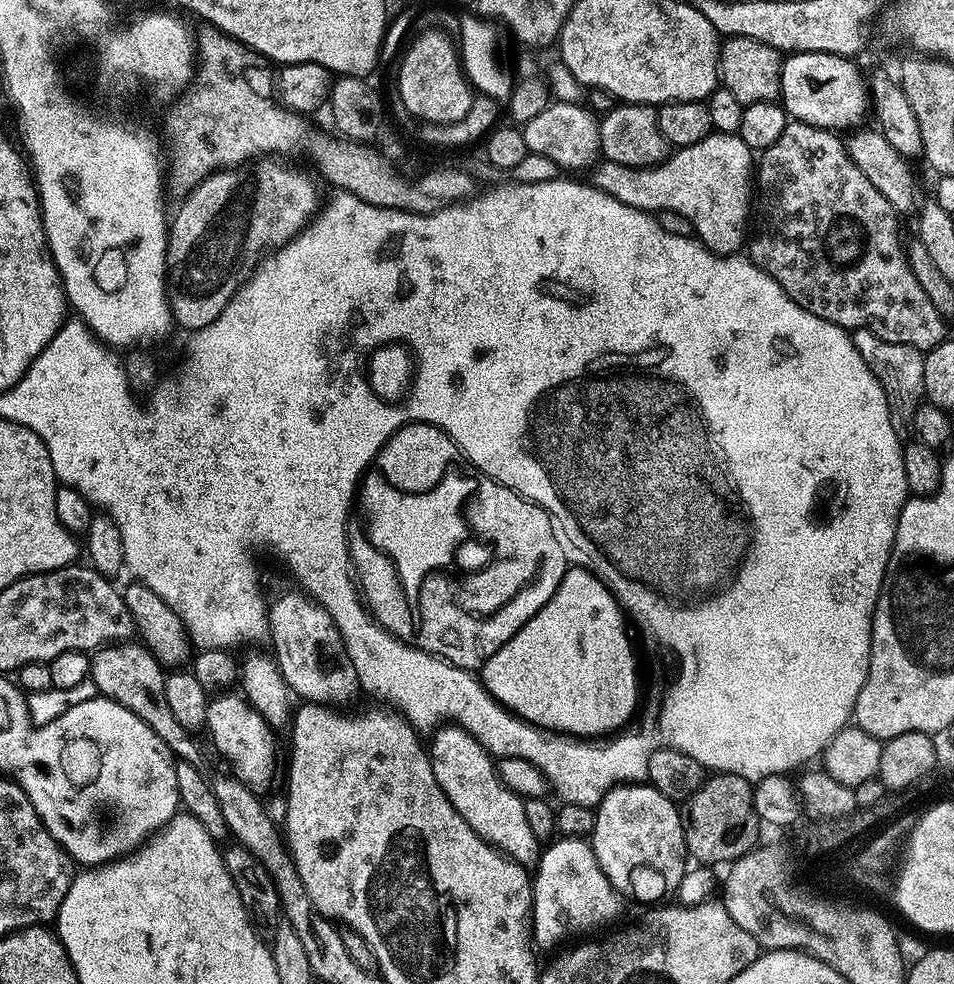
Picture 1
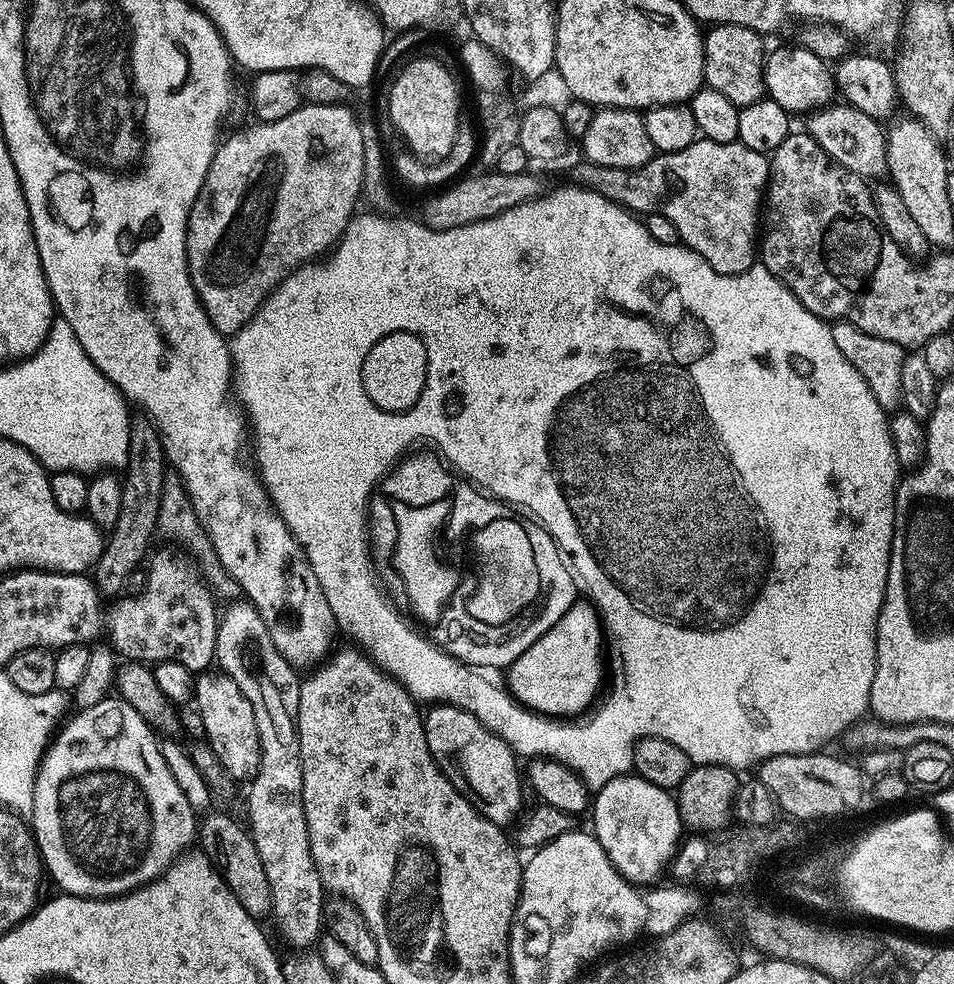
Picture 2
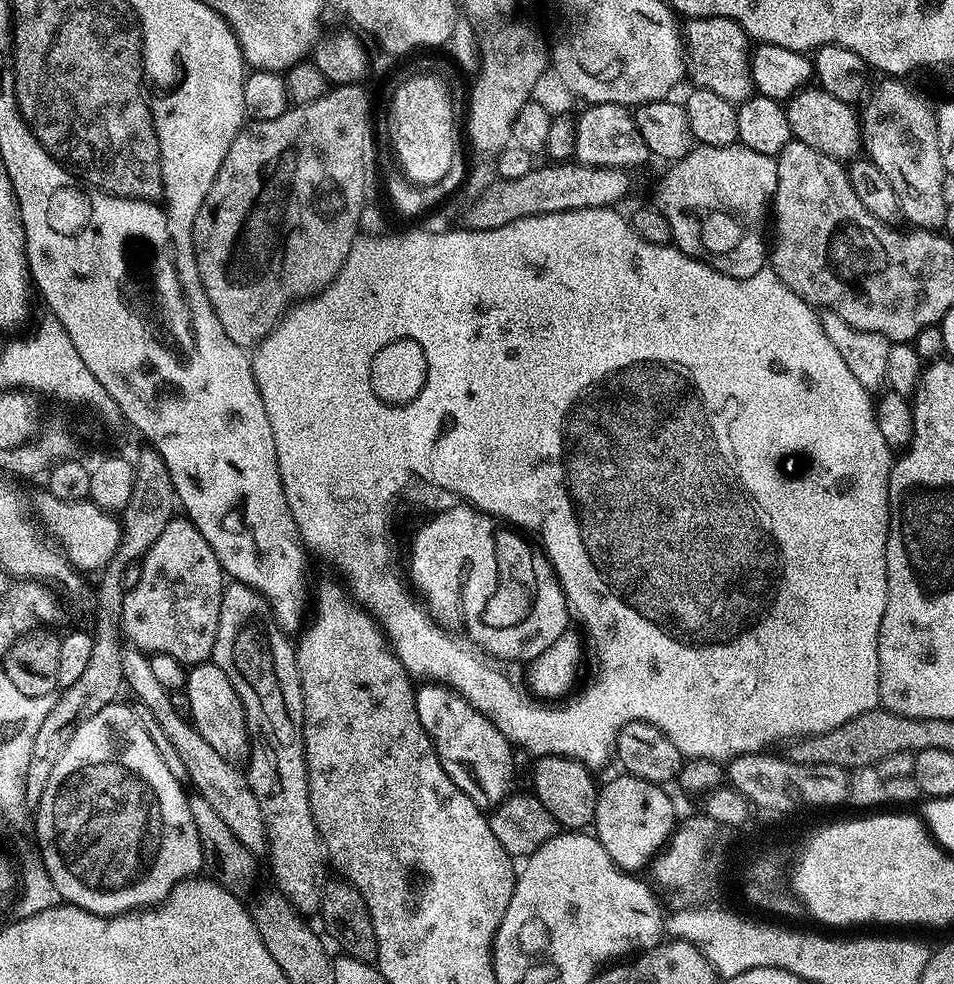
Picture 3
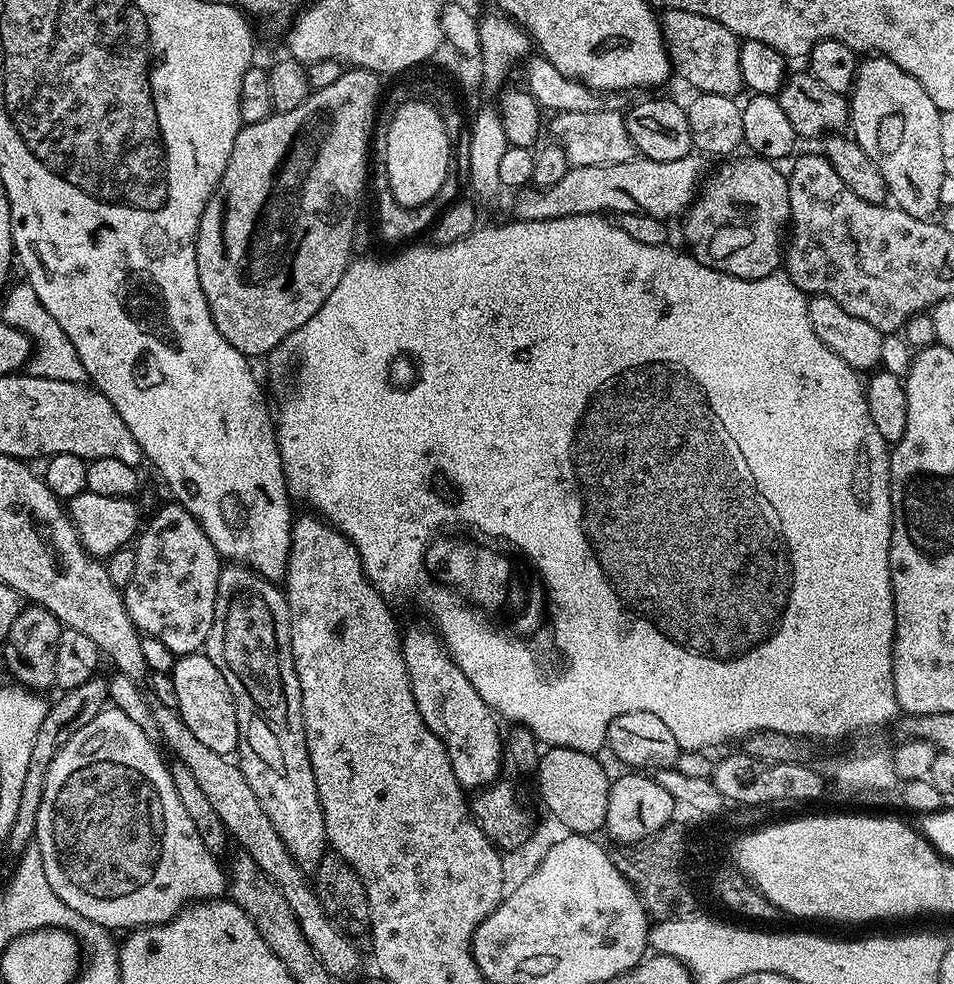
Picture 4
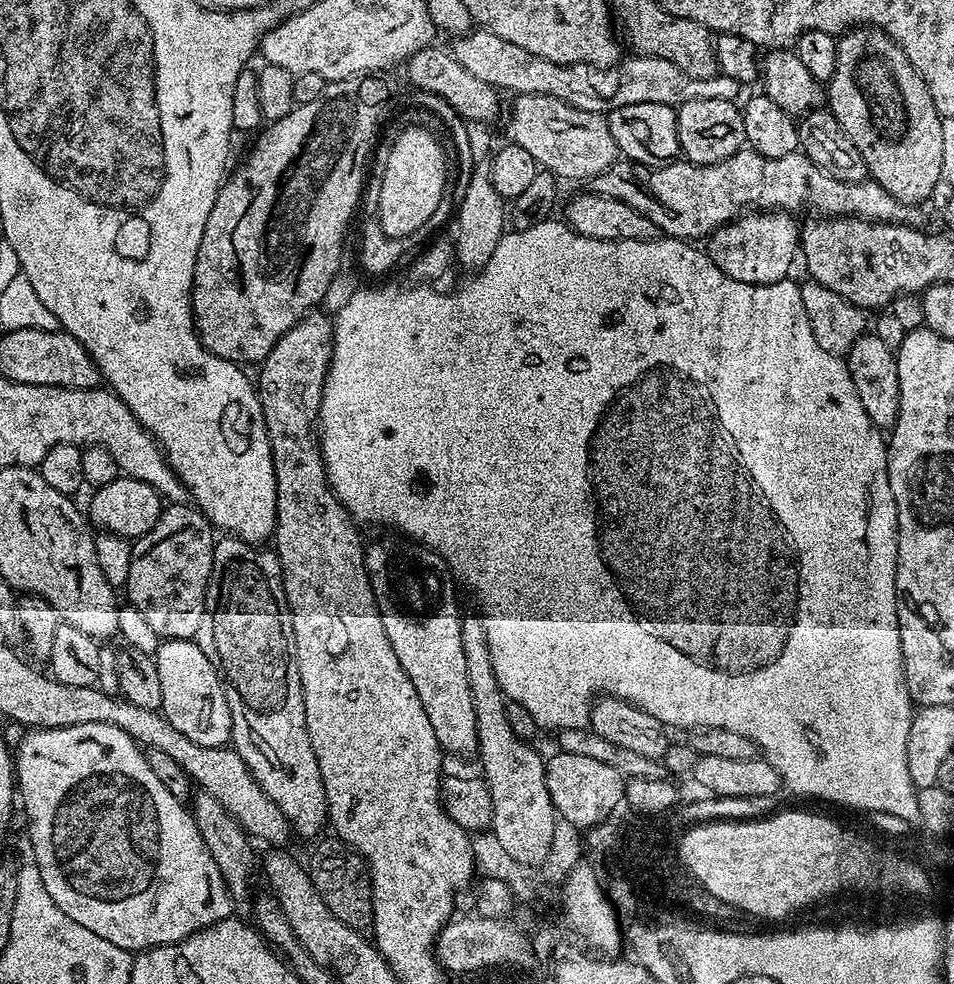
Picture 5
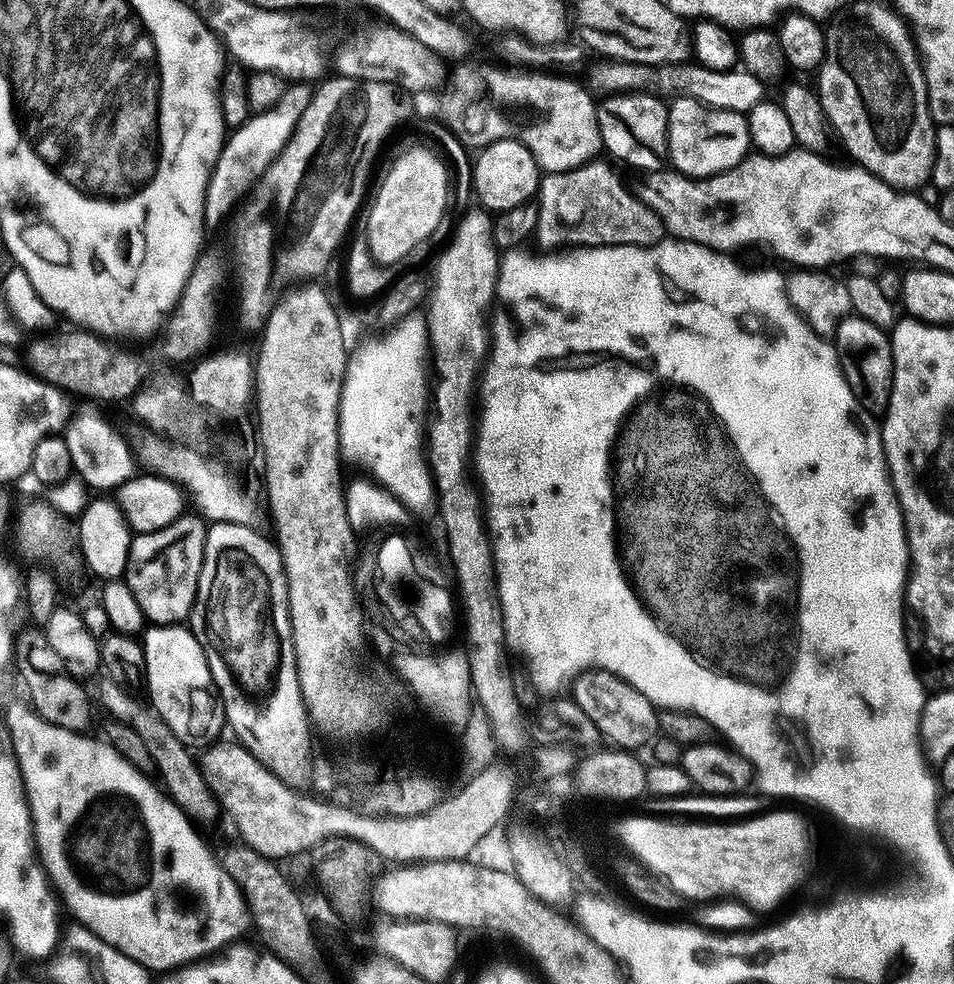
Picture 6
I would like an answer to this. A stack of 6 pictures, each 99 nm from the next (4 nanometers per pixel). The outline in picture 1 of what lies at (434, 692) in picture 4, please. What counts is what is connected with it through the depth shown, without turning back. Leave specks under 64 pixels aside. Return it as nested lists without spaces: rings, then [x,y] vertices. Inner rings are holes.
[[[455,722],[437,727],[431,736],[430,755],[434,778],[438,778],[438,786],[442,786],[454,810],[466,818],[466,826],[470,826],[470,830],[474,830],[486,843],[511,860],[517,860],[525,866],[535,865],[540,859],[542,840],[530,830],[522,797],[510,791],[500,780],[498,764],[492,753],[480,745],[478,738],[471,736]]]

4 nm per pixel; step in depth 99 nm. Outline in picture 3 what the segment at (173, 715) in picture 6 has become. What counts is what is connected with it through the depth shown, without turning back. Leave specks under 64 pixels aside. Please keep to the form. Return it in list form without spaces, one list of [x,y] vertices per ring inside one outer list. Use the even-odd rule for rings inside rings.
[[[205,662],[194,664],[188,668],[188,682],[186,691],[190,698],[190,721],[193,728],[222,754],[230,763],[237,766],[243,765],[248,759],[250,741],[248,739],[248,723],[242,706],[242,698],[238,698],[238,690],[230,686],[230,678],[222,674],[217,664]]]

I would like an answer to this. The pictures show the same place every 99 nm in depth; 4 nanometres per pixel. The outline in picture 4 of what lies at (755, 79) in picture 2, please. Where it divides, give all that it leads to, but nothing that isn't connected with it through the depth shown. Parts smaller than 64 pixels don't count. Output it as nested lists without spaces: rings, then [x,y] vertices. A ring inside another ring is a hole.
[[[663,9],[658,16],[660,29],[664,32],[664,45],[668,51],[668,60],[672,64],[672,71],[681,76],[690,87],[696,88],[697,93],[718,94],[719,96],[737,95],[736,91],[744,88],[744,79],[740,69],[741,39],[734,35],[722,22],[714,22],[714,18],[706,18],[702,14],[690,14],[686,10]]]

